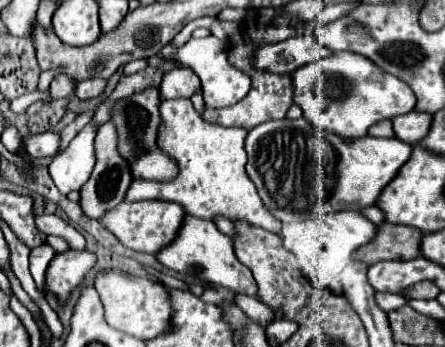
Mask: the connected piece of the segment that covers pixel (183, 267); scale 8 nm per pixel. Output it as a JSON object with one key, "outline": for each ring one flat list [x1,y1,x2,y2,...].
{"outline":[[184,215,182,227,178,229,176,239,170,245,166,245,162,251,158,251,156,259,166,269,176,271,184,279,188,279,188,277,198,279,198,273,200,273,200,281,210,281,212,285,226,287,226,289,232,289,232,291,248,295,248,297,258,297,258,285,256,285,250,269,246,265,242,265,234,255,232,237,226,237,224,233,220,233,212,221,202,221,200,217]]}

